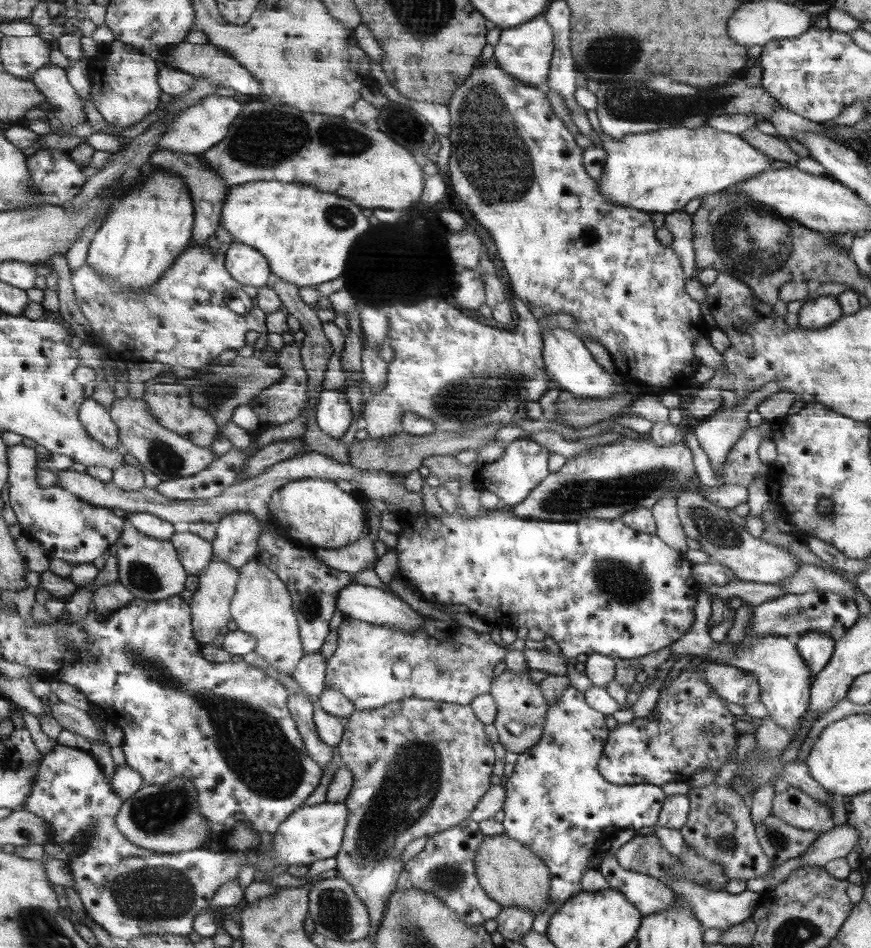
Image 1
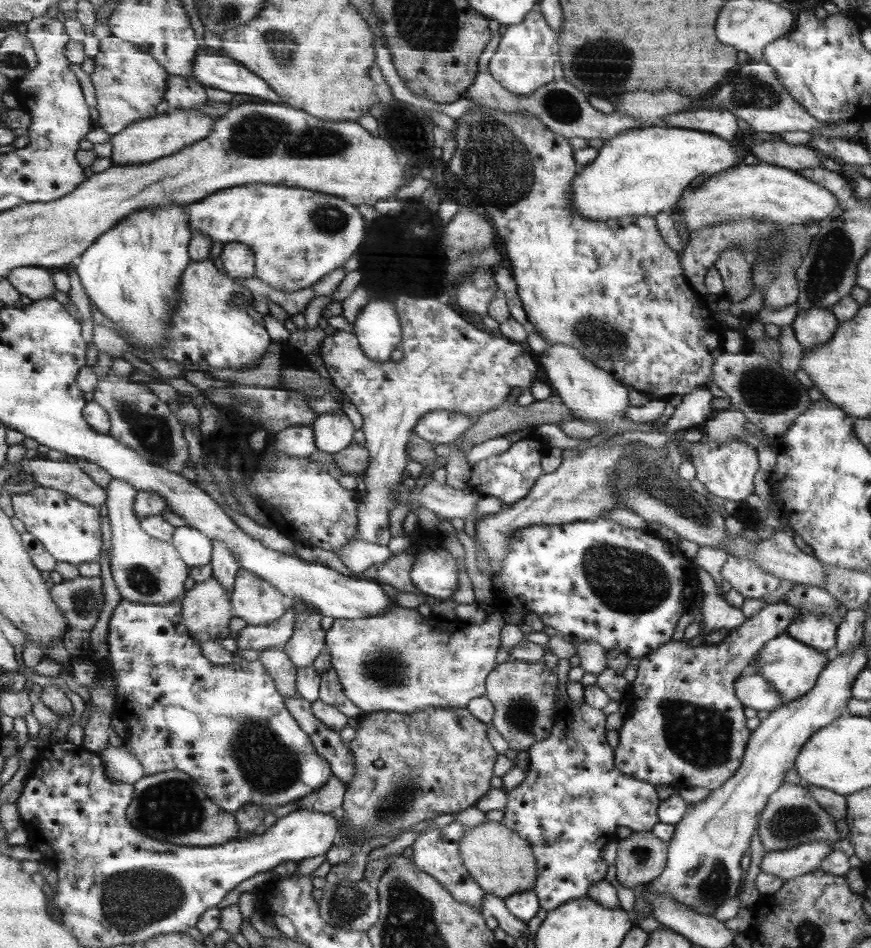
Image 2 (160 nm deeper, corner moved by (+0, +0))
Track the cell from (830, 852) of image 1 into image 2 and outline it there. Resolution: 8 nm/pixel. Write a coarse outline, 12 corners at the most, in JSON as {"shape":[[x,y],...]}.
{"shape":[[824,840],[766,852],[759,870],[783,881],[817,868]]}

